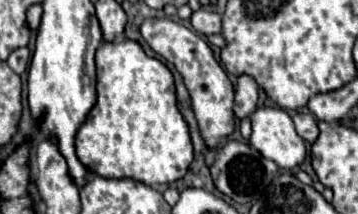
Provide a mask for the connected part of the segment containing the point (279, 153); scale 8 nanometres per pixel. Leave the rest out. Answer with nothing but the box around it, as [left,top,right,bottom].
[251,108,307,168]

